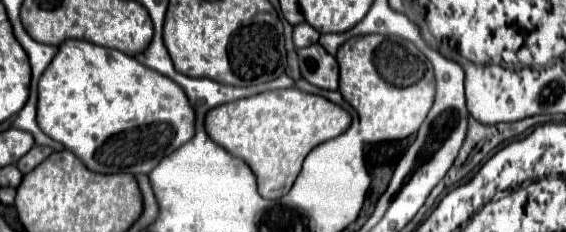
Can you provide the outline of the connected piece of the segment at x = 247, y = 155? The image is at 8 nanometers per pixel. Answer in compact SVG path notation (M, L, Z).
M298 88L272 90L218 106L206 116L208 136L232 156L242 158L258 178L262 198L278 200L290 192L312 148L348 130L352 116L338 104Z

